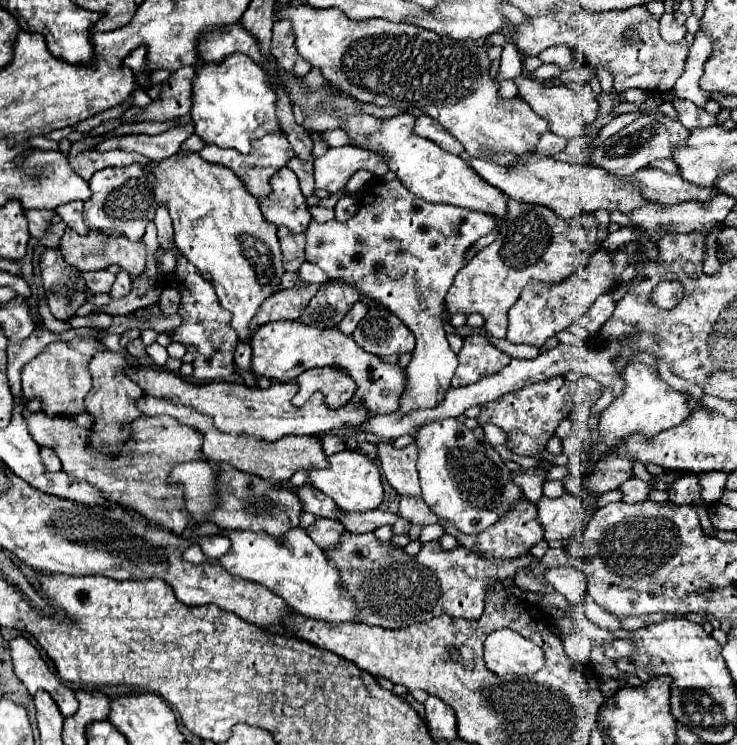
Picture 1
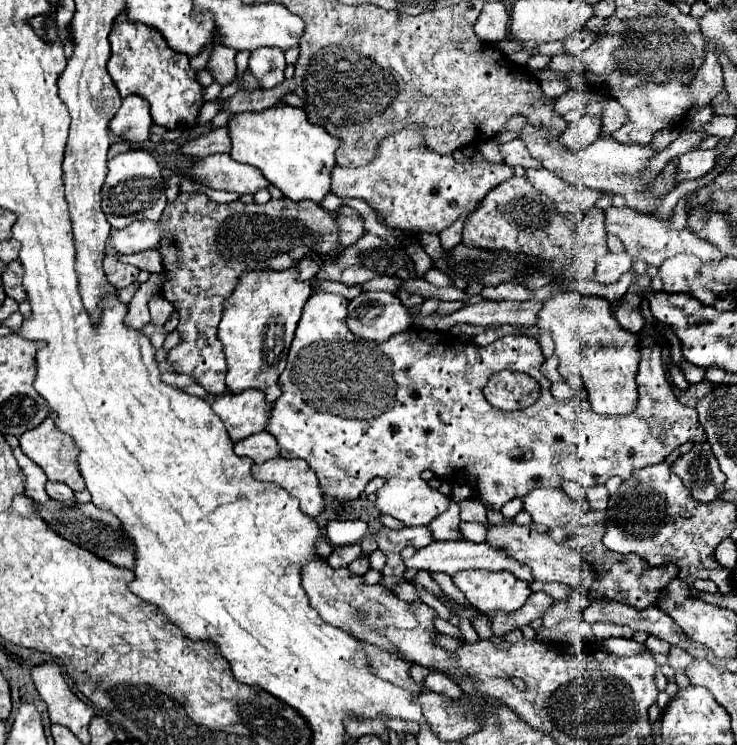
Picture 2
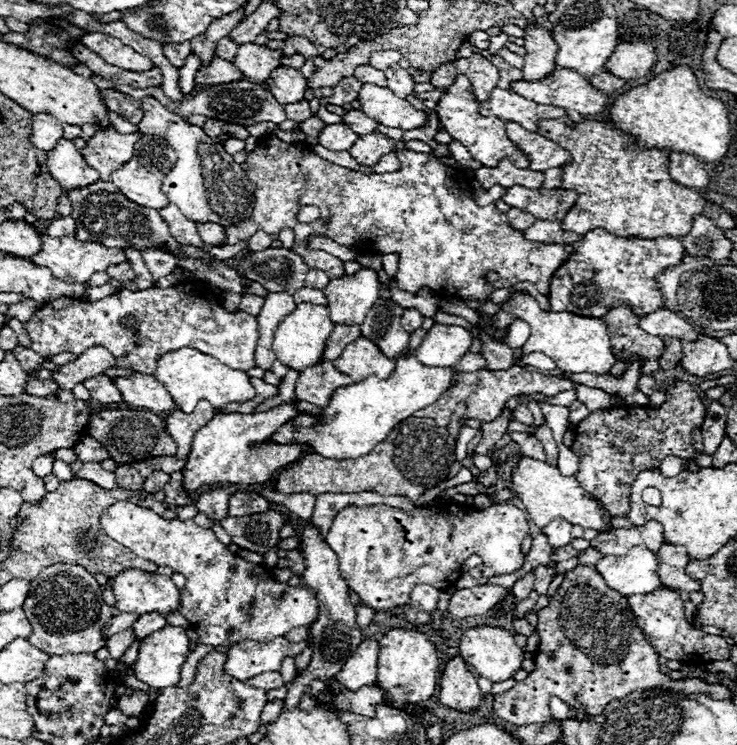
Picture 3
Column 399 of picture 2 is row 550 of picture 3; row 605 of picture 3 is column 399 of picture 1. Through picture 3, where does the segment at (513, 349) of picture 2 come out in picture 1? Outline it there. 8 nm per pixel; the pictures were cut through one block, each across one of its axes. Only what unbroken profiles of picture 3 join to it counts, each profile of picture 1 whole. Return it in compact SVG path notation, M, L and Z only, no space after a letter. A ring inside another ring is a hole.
M280 320L264 324L256 330L252 342L252 372L256 376L268 376L276 382L290 382L304 370L316 366L340 368L356 382L356 394L350 404L362 406L368 414L394 412L400 408L400 400L406 392L406 370L400 364L388 364L376 354L368 354L356 346L356 340L348 334L340 334L338 328L320 330L316 326L302 324L300 320Z

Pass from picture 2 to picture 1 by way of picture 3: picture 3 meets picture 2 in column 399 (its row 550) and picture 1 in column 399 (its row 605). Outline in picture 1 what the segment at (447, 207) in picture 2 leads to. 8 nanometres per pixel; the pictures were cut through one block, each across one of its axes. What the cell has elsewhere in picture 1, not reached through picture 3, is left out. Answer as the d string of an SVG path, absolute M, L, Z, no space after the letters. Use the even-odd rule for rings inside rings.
M400 180L392 182L376 182L362 190L358 200L358 212L348 222L318 223L314 220L308 224L306 234L306 258L308 262L320 266L332 280L340 280L356 286L368 298L386 306L392 314L396 314L416 336L416 348L412 352L412 360L406 366L408 384L404 402L400 402L400 412L410 412L416 408L430 408L444 398L450 388L450 378L458 366L456 354L448 346L444 332L444 296L450 290L454 276L466 264L464 252L480 238L490 234L496 228L496 218L492 214L464 210L458 206L440 206L424 202L408 192Z

